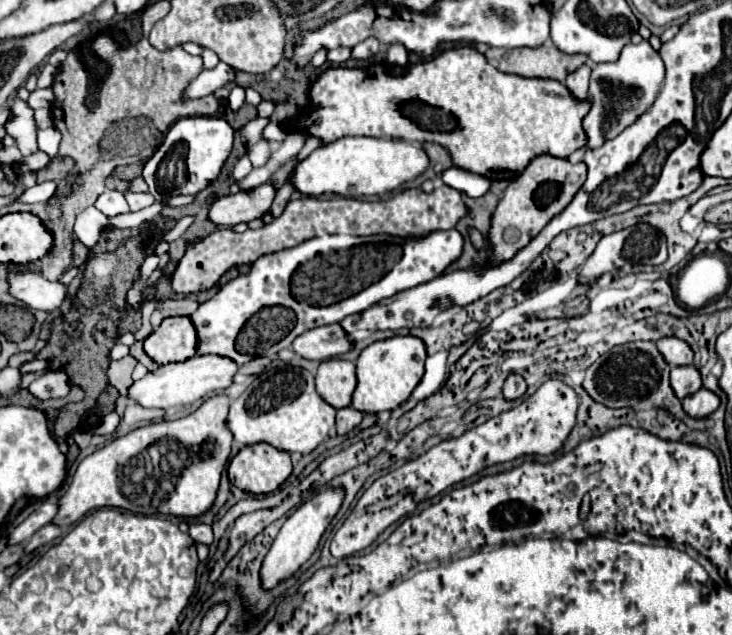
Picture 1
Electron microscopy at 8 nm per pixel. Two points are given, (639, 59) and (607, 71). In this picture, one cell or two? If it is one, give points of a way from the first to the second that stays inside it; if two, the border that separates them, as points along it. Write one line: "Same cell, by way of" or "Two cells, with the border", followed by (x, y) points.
Same cell, by way of (623, 70)

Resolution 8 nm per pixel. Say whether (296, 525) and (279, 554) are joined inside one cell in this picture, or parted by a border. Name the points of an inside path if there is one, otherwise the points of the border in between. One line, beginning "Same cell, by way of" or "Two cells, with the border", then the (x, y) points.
Same cell, by way of (287, 540)

